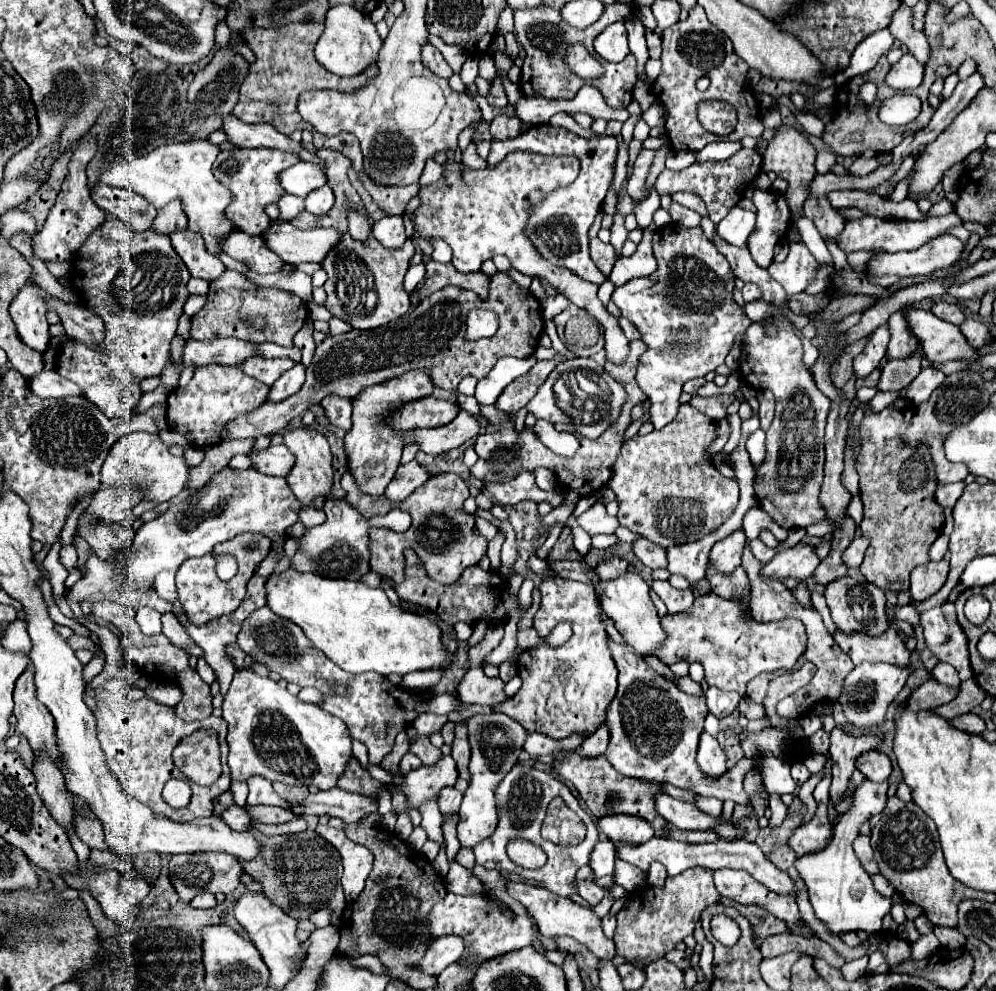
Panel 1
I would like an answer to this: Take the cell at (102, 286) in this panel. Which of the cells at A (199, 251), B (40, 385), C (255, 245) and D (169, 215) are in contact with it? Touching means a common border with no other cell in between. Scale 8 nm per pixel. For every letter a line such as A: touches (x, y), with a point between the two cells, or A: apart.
A: touches (179, 255)
B: touches (71, 381)
C: apart
D: touches (159, 232)

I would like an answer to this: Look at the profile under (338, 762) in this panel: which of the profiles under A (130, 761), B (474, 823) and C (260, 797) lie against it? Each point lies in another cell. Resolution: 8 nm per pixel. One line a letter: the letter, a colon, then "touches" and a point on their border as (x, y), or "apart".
A: touches (227, 747)
B: apart
C: touches (259, 775)

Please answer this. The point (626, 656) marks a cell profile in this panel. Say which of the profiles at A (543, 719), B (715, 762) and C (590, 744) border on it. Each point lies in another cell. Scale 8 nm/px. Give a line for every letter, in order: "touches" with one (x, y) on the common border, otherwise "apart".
A: touches (616, 679)
B: touches (699, 766)
C: touches (608, 738)

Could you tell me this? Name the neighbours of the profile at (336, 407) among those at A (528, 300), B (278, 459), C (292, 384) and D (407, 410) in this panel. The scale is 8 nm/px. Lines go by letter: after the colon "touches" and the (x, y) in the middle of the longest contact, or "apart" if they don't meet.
A: touches (336, 394)
B: apart
C: apart
D: apart

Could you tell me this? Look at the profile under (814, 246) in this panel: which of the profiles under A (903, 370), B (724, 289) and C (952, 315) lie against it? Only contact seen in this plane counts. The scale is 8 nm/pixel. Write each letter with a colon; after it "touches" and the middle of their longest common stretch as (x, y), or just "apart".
A: apart
B: apart
C: apart

